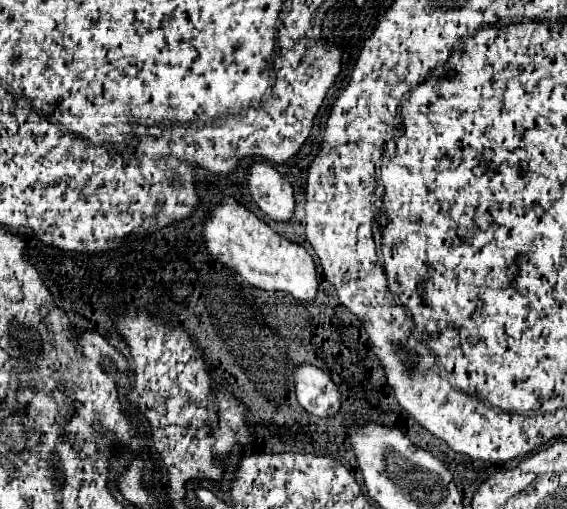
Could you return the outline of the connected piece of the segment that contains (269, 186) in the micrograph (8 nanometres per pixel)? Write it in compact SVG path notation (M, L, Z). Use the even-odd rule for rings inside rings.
M252 162L248 168L248 190L266 216L284 222L294 214L294 192L290 182L268 162Z

